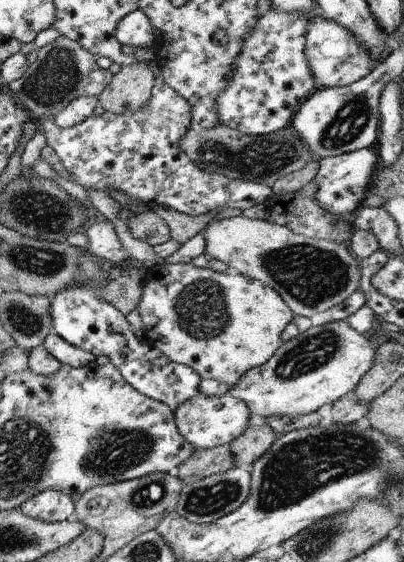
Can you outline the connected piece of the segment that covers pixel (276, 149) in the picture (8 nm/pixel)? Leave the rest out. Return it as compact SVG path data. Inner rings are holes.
M222 124L207 129L192 125L178 140L178 149L188 156L192 164L208 174L260 184L271 184L290 172L300 170L308 161L313 160L302 138L289 124L278 134L270 133L262 137L243 135Z

